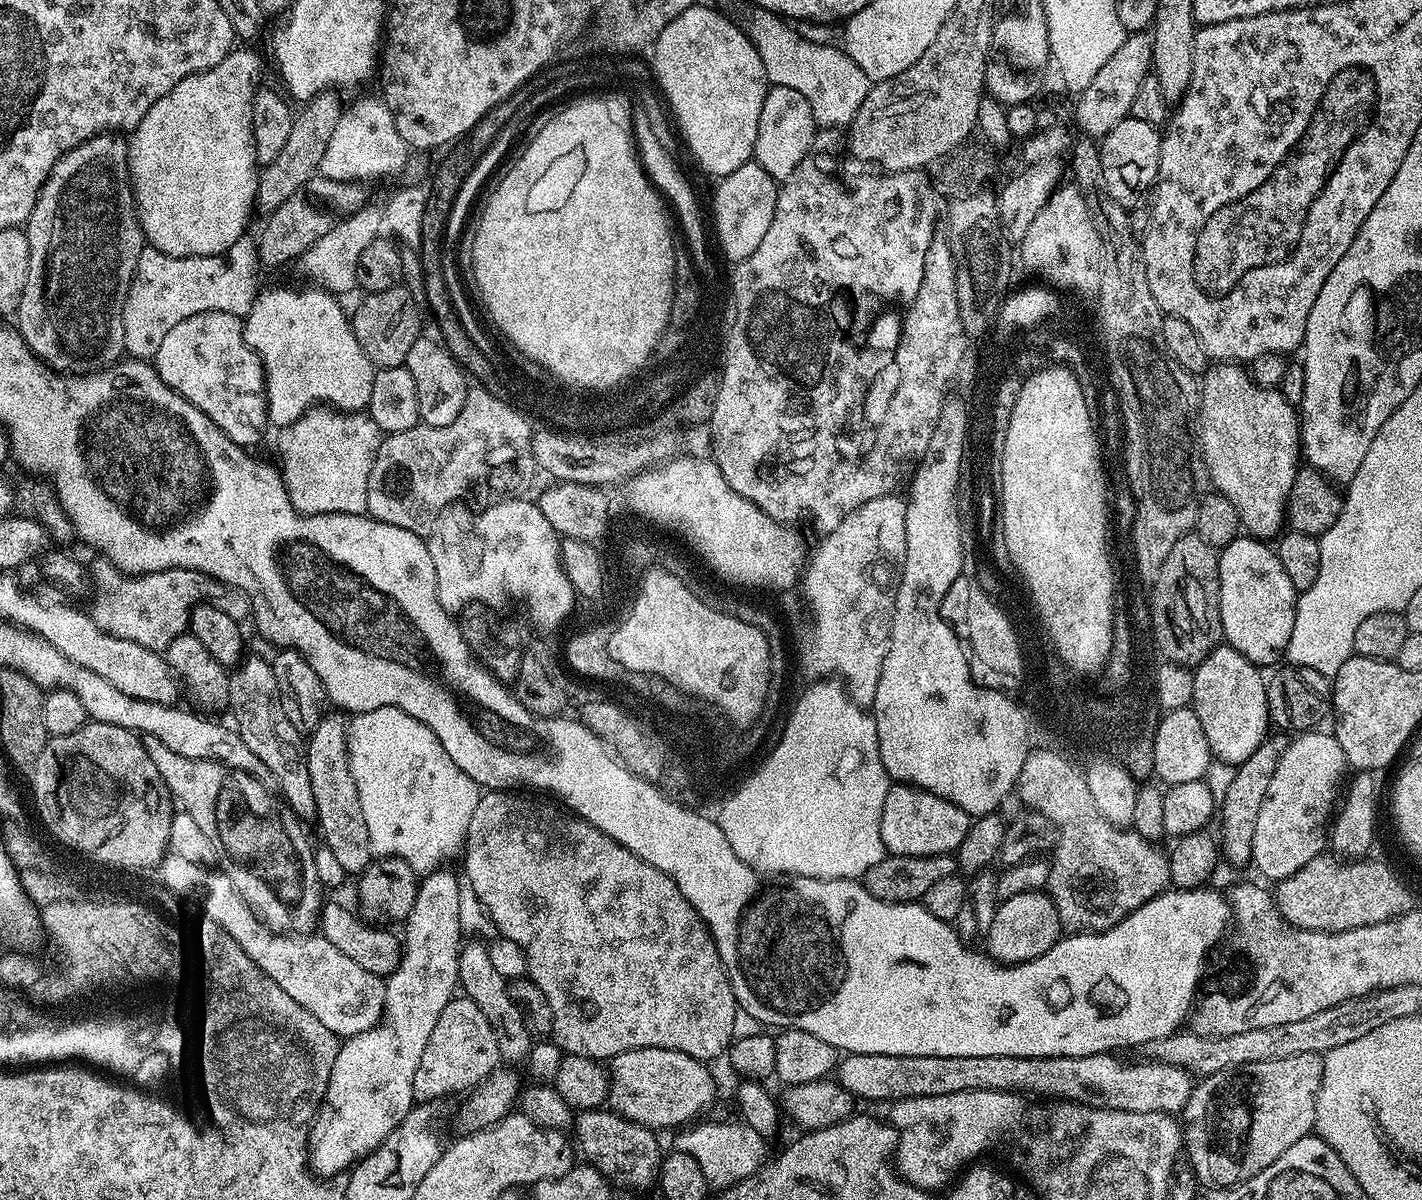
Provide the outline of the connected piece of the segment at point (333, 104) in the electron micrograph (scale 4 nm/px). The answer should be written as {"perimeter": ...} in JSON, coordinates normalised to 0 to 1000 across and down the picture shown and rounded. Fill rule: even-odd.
{"perimeter":[[[233,76],[225,77],[214,86],[217,88],[212,93],[207,94],[201,122],[198,122],[198,128],[195,128],[192,137],[185,138],[182,144],[179,171],[181,178],[191,178],[195,175],[195,172],[198,172],[198,168],[203,167],[207,160],[212,159],[224,141],[226,128],[229,128],[232,112],[235,112],[235,105],[238,105],[241,93],[241,87],[233,80],[236,79]]]}

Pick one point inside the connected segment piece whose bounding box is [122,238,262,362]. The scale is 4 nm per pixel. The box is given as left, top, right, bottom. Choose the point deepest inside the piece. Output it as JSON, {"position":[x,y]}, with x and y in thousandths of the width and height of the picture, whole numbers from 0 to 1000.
{"position":[116,242]}

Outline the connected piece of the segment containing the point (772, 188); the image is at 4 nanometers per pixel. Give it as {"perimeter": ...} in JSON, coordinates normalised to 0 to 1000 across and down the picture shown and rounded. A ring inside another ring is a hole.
{"perimeter":[[[527,135],[519,138],[513,146],[508,148],[504,157],[504,164],[501,167],[501,180],[504,183],[504,197],[505,203],[511,208],[514,213],[520,218],[527,215],[533,208],[539,192],[541,192],[541,184],[544,183],[547,151],[536,138]]]}

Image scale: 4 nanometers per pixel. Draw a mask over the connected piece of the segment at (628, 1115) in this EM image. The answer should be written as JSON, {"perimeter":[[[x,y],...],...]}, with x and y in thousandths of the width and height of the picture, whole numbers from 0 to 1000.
{"perimeter":[[[449,873],[440,875],[430,881],[429,884],[429,903],[426,911],[430,926],[434,927],[441,933],[445,933],[453,940],[465,942],[464,940],[475,940],[484,938],[490,933],[492,927],[495,927],[501,920],[504,913],[504,900],[497,886],[489,883],[485,878],[480,878],[477,875],[468,873]]]}

